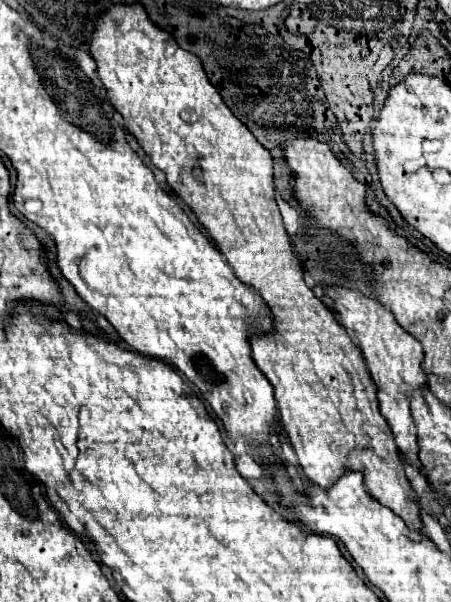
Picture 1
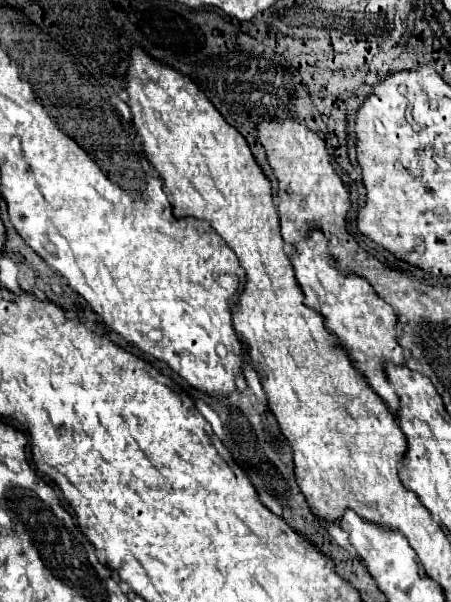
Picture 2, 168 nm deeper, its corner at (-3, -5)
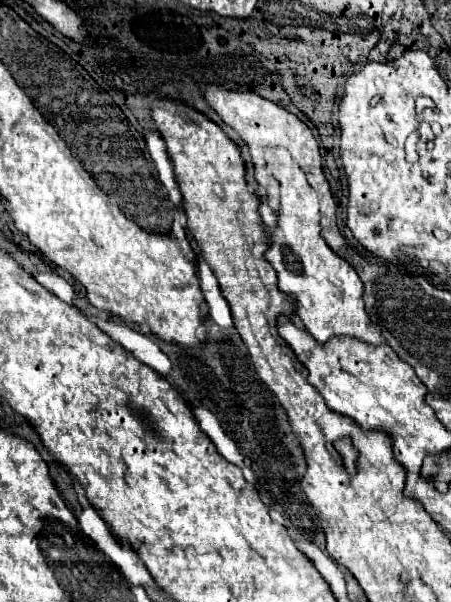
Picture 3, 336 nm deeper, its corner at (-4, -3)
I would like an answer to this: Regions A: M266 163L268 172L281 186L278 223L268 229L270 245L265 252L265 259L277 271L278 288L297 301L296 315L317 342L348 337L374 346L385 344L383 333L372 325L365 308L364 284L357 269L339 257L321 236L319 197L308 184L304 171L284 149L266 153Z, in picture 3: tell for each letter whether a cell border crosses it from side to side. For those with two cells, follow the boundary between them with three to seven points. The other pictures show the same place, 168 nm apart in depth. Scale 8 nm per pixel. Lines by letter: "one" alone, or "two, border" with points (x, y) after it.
A: one

